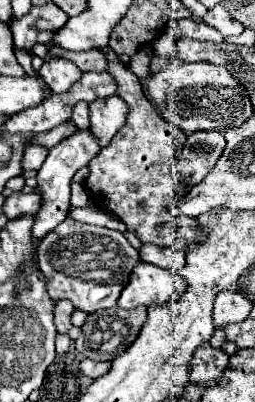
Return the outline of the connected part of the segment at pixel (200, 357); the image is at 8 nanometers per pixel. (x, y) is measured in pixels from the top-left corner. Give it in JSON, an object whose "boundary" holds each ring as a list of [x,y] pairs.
{"boundary":[[[210,343],[200,345],[194,353],[190,381],[206,383],[206,381],[218,379],[222,375],[222,371],[226,369],[228,359],[230,359],[230,355],[222,347],[212,347]]]}

